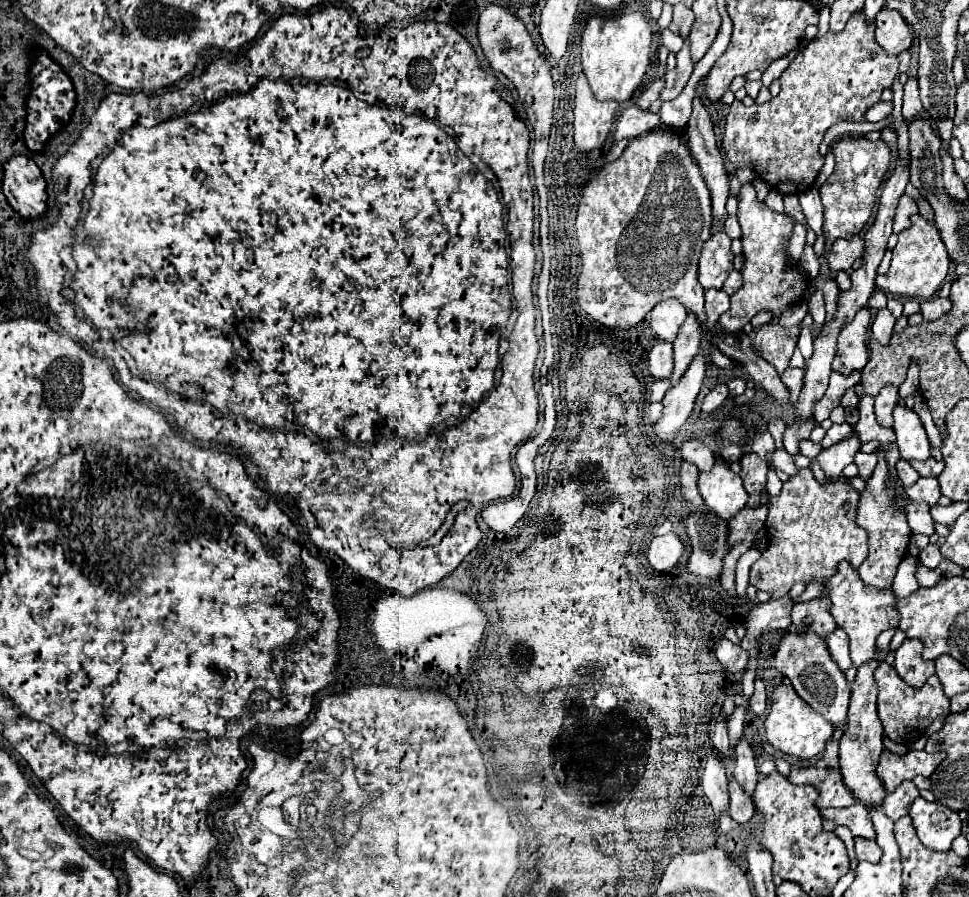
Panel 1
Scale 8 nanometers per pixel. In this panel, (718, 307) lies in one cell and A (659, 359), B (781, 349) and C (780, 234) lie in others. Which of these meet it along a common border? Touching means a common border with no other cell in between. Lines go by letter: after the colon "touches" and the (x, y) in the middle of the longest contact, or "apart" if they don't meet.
A: apart
B: apart
C: touches (724, 312)

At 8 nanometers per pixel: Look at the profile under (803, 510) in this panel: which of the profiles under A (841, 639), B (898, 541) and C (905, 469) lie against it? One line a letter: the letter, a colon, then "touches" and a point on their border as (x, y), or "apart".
A: apart
B: touches (864, 530)
C: apart

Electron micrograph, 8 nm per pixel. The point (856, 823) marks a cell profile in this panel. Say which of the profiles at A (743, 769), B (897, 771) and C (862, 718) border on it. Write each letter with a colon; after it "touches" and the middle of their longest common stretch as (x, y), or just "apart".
A: apart
B: apart
C: touches (863, 805)

